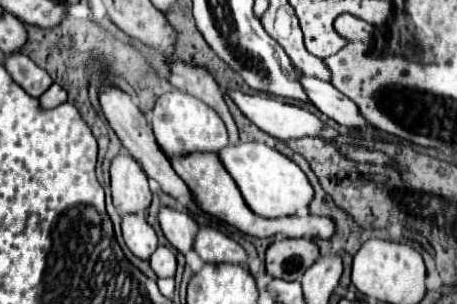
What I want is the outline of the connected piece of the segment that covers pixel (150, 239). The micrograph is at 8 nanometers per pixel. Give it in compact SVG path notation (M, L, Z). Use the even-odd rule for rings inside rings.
M124 216L122 218L122 238L130 252L140 260L150 260L158 248L158 238L154 228L146 222L144 216Z

